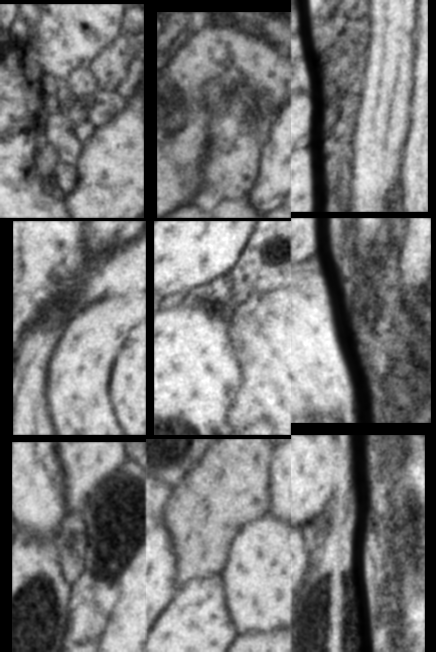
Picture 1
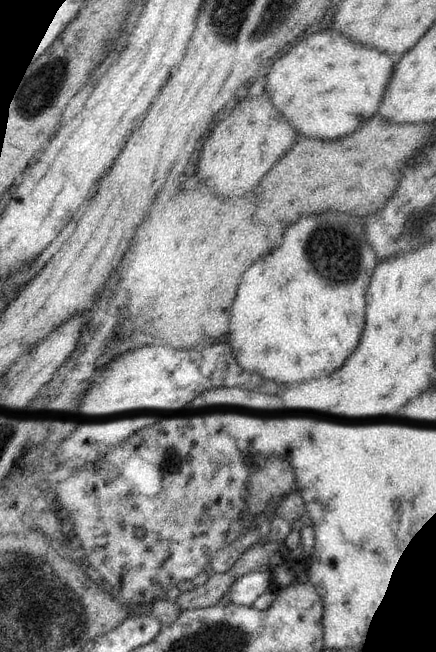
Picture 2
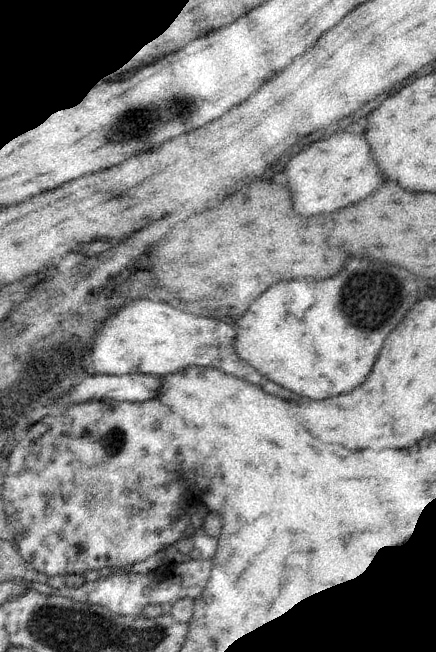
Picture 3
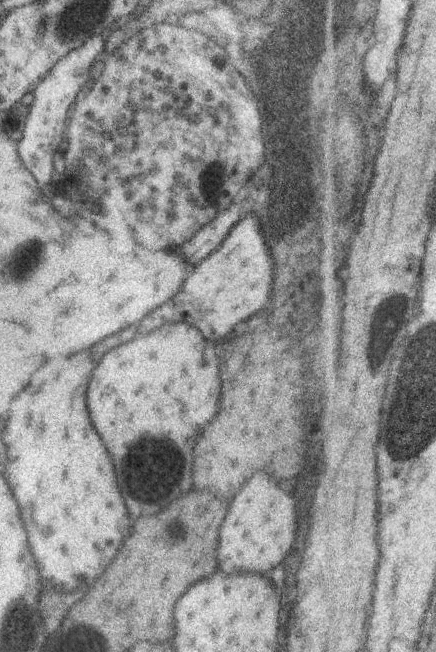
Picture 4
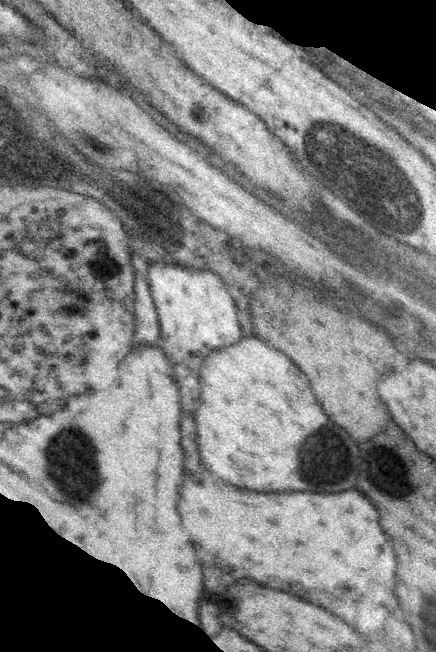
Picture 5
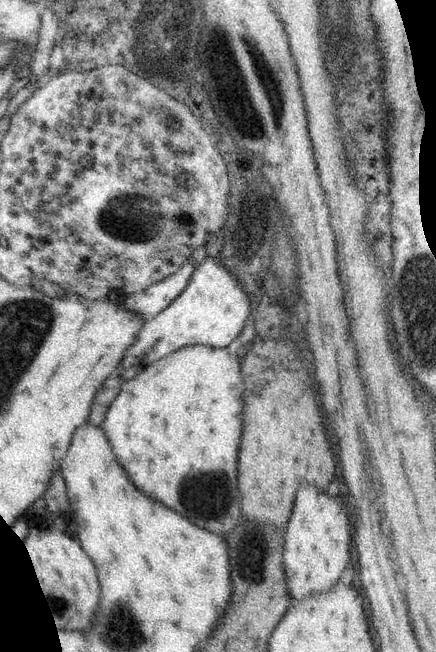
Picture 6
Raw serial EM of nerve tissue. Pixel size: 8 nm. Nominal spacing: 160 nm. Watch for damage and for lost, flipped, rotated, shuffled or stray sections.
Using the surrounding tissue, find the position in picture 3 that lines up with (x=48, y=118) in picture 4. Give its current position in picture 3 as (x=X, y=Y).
(x=155, y=592)

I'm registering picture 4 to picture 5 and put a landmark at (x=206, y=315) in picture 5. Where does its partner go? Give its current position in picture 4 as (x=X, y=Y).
(x=219, y=308)

